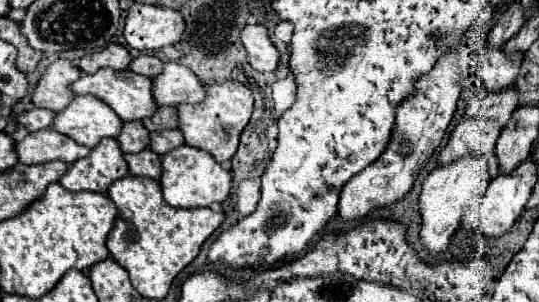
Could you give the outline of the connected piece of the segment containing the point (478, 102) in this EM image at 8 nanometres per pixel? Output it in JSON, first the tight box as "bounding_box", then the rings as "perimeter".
{"bounding_box":[466,87,518,125],"perimeter":[[[508,87],[506,91],[490,91],[484,97],[474,97],[466,109],[466,115],[492,117],[500,125],[506,125],[516,107],[518,107],[518,91],[516,87]]]}

